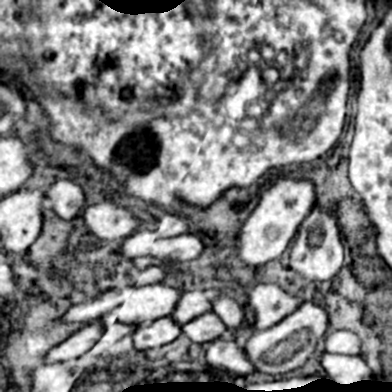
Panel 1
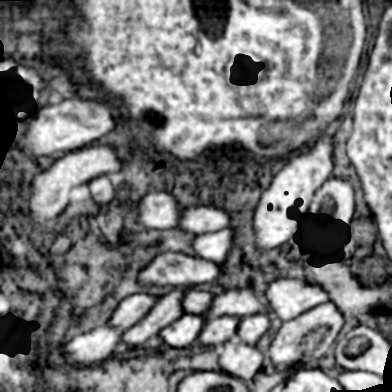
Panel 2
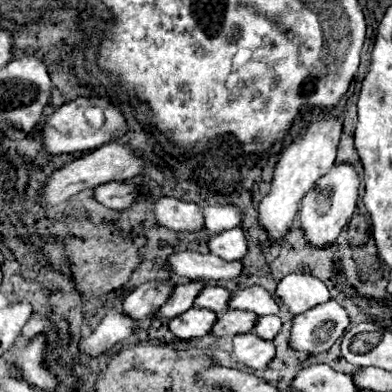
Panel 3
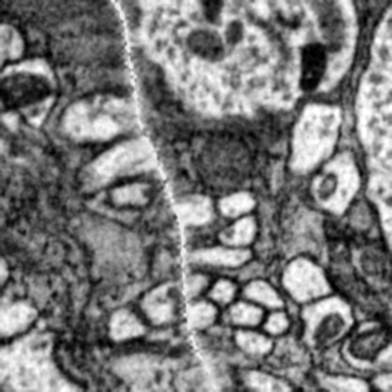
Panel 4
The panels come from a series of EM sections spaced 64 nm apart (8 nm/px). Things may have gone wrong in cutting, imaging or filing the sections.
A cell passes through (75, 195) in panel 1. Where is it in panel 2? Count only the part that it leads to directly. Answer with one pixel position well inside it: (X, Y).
(102, 191)

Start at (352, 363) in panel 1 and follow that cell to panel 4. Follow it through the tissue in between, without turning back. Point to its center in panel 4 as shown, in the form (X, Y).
(387, 382)

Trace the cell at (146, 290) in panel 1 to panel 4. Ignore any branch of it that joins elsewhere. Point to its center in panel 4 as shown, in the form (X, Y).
(224, 291)

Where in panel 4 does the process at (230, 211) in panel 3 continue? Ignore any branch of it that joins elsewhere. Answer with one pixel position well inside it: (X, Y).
(238, 203)

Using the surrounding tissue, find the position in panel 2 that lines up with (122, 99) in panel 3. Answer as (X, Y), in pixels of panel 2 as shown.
(123, 94)

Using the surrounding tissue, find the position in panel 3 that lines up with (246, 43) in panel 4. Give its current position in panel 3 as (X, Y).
(244, 48)

